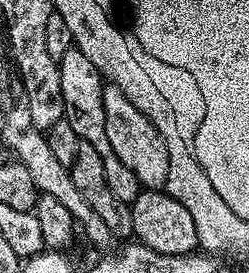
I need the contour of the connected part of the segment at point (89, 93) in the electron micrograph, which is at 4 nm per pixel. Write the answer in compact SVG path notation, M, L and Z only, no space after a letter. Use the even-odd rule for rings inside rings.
M72 46L67 49L64 57L59 60L59 73L61 74L61 98L65 98L63 107L63 120L73 131L79 140L89 142L93 150L97 150L97 155L101 157L101 162L105 166L105 182L109 182L109 190L121 202L131 205L139 196L141 185L137 182L137 177L128 170L121 158L113 154L113 146L109 146L109 137L105 134L105 106L103 105L103 90L105 81L103 75L89 62L89 57L81 54L81 50Z

